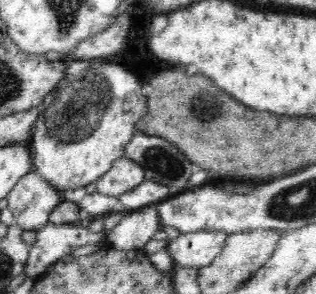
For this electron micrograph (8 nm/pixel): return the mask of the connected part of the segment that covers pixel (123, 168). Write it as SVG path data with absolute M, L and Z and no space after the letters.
M128 157L114 160L112 168L96 180L96 192L119 197L145 181L144 169Z

